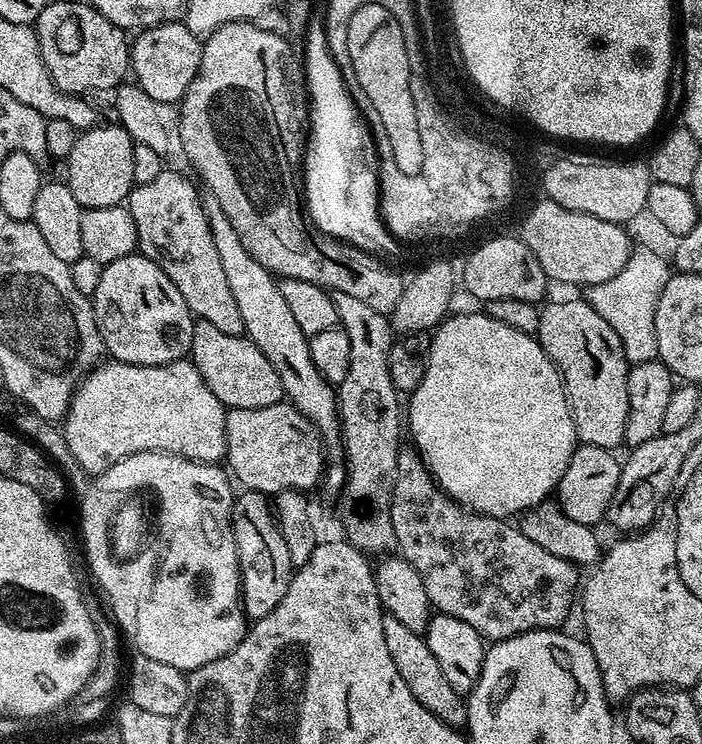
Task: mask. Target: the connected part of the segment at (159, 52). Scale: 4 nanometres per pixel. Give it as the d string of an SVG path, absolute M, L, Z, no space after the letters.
M182 22L156 24L153 28L143 29L137 36L140 37L130 44L130 72L133 77L136 75L134 83L158 102L175 105L183 100L202 62L201 37L190 34Z

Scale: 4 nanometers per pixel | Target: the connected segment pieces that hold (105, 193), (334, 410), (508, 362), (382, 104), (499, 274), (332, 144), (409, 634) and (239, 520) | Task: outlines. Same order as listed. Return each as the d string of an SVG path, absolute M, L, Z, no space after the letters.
M119 122L97 123L95 128L83 129L74 142L66 161L66 183L70 194L78 198L80 207L97 208L124 204L134 187L134 143Z
M211 194L203 197L204 213L208 216L208 225L214 234L214 246L218 250L218 258L222 262L222 270L226 274L226 282L230 282L230 291L234 294L234 302L238 302L238 314L242 314L244 335L266 354L270 366L278 370L282 378L285 397L298 409L305 418L316 427L323 443L339 445L340 418L338 415L338 392L333 385L322 378L318 366L314 366L314 358L310 358L308 335L298 326L286 298L282 298L277 277L273 276L242 246L242 238L238 238L238 230L230 226L230 218L218 206Z
M484 310L449 315L444 323L431 333L424 373L418 386L406 400L406 432L416 439L415 451L428 468L436 485L451 500L470 509L471 512L493 516L499 520L519 517L535 504L541 504L543 500L549 499L560 485L562 474L566 474L566 466L578 447L576 427L572 421L572 408L568 405L568 395L564 392L560 369L552 363L535 336L522 334L522 330L514 330L514 326L506 326L506 322L498 322L498 318L490 318Z
M369 2L358 10L350 18L350 26L346 34L346 46L348 47L348 63L350 70L358 74L358 86L363 99L378 110L378 115L386 130L386 139L390 141L390 154L394 158L394 166L402 170L402 174L413 176L422 170L422 138L418 135L418 119L414 114L414 99L410 90L411 78L414 75L414 60L410 55L409 41L404 39L402 26L386 10L386 6L378 6Z
M519 235L496 236L493 240L478 245L464 264L462 284L480 302L498 298L518 298L520 302L530 302L535 305L539 305L545 299L543 296L550 287L549 278L542 270L538 258L534 258L534 254L524 245Z
M323 47L308 56L308 96L312 99L312 133L306 136L306 151L302 156L302 196L311 223L326 236L345 240L355 248L381 254L390 244L389 233L380 215L378 191L378 157L372 133L364 123L357 101L348 92L340 69Z
M385 615L382 622L382 635L386 638L390 658L394 658L394 666L398 666L398 674L402 674L410 694L414 694L414 698L418 698L418 702L422 702L422 706L426 706L426 710L430 710L430 714L438 717L443 724L467 725L468 710L465 697L456 692L454 686L450 686L450 681L446 679L446 674L442 674L442 666L438 666L438 658L434 658L427 639L421 633L402 626L398 618L389 615Z
M244 490L233 499L230 509L232 533L236 543L236 557L240 563L240 603L244 606L245 617L255 622L266 618L292 581L294 567L286 541L282 538L280 527L273 513L269 497L262 492Z

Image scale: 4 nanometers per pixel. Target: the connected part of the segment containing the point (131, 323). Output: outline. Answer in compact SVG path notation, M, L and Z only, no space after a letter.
M133 254L104 265L98 290L90 297L105 353L112 360L138 366L158 366L185 359L191 353L196 320L178 294L178 286L150 258Z

